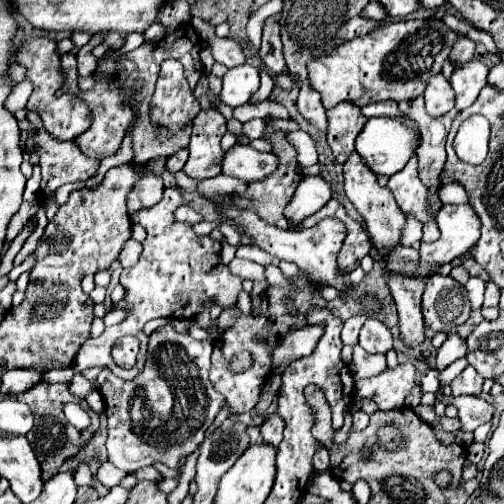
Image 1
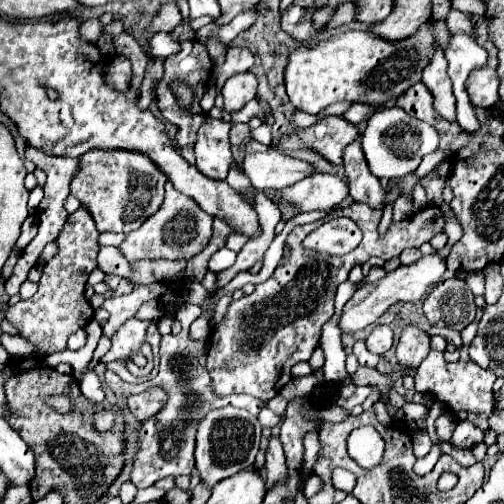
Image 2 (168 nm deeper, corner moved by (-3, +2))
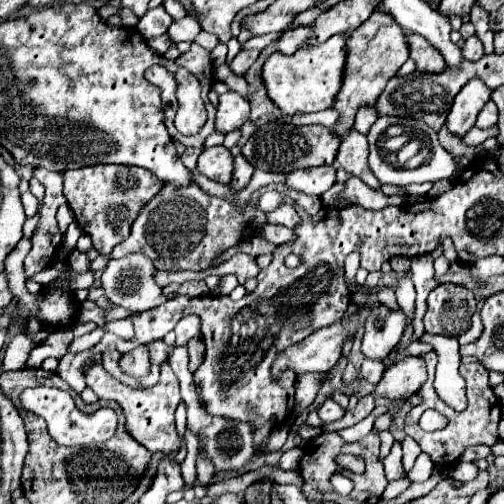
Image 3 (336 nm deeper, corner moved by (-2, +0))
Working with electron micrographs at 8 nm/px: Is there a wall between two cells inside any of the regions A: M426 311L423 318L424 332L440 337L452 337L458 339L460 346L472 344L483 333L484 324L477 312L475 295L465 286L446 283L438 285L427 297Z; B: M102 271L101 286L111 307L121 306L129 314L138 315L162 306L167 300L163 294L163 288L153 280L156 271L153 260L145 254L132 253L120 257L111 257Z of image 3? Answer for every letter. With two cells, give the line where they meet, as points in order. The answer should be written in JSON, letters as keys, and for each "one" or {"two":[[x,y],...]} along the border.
{"A":{"two":[[475,310],[471,316],[470,325],[458,338]]},"B":"one"}

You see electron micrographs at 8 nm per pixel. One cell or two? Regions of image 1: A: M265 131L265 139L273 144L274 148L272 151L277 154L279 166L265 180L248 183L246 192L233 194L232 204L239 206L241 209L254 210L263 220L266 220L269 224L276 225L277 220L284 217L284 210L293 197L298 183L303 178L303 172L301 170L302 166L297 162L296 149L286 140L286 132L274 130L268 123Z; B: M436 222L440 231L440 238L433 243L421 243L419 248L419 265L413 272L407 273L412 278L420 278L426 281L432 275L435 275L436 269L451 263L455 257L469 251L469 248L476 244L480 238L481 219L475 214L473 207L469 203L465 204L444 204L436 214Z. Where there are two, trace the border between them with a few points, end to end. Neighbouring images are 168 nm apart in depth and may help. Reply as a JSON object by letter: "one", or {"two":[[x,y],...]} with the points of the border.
{"A":"one","B":"one"}

